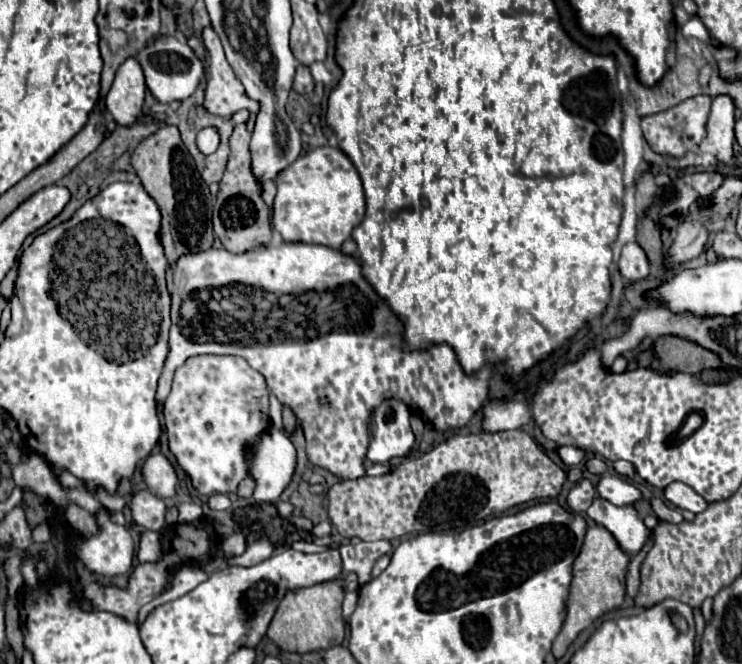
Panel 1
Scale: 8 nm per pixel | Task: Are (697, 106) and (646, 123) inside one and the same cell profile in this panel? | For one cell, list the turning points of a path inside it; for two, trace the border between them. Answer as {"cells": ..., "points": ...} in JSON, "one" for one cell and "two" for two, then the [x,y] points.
{"cells":"one","points":[[671,123]]}

